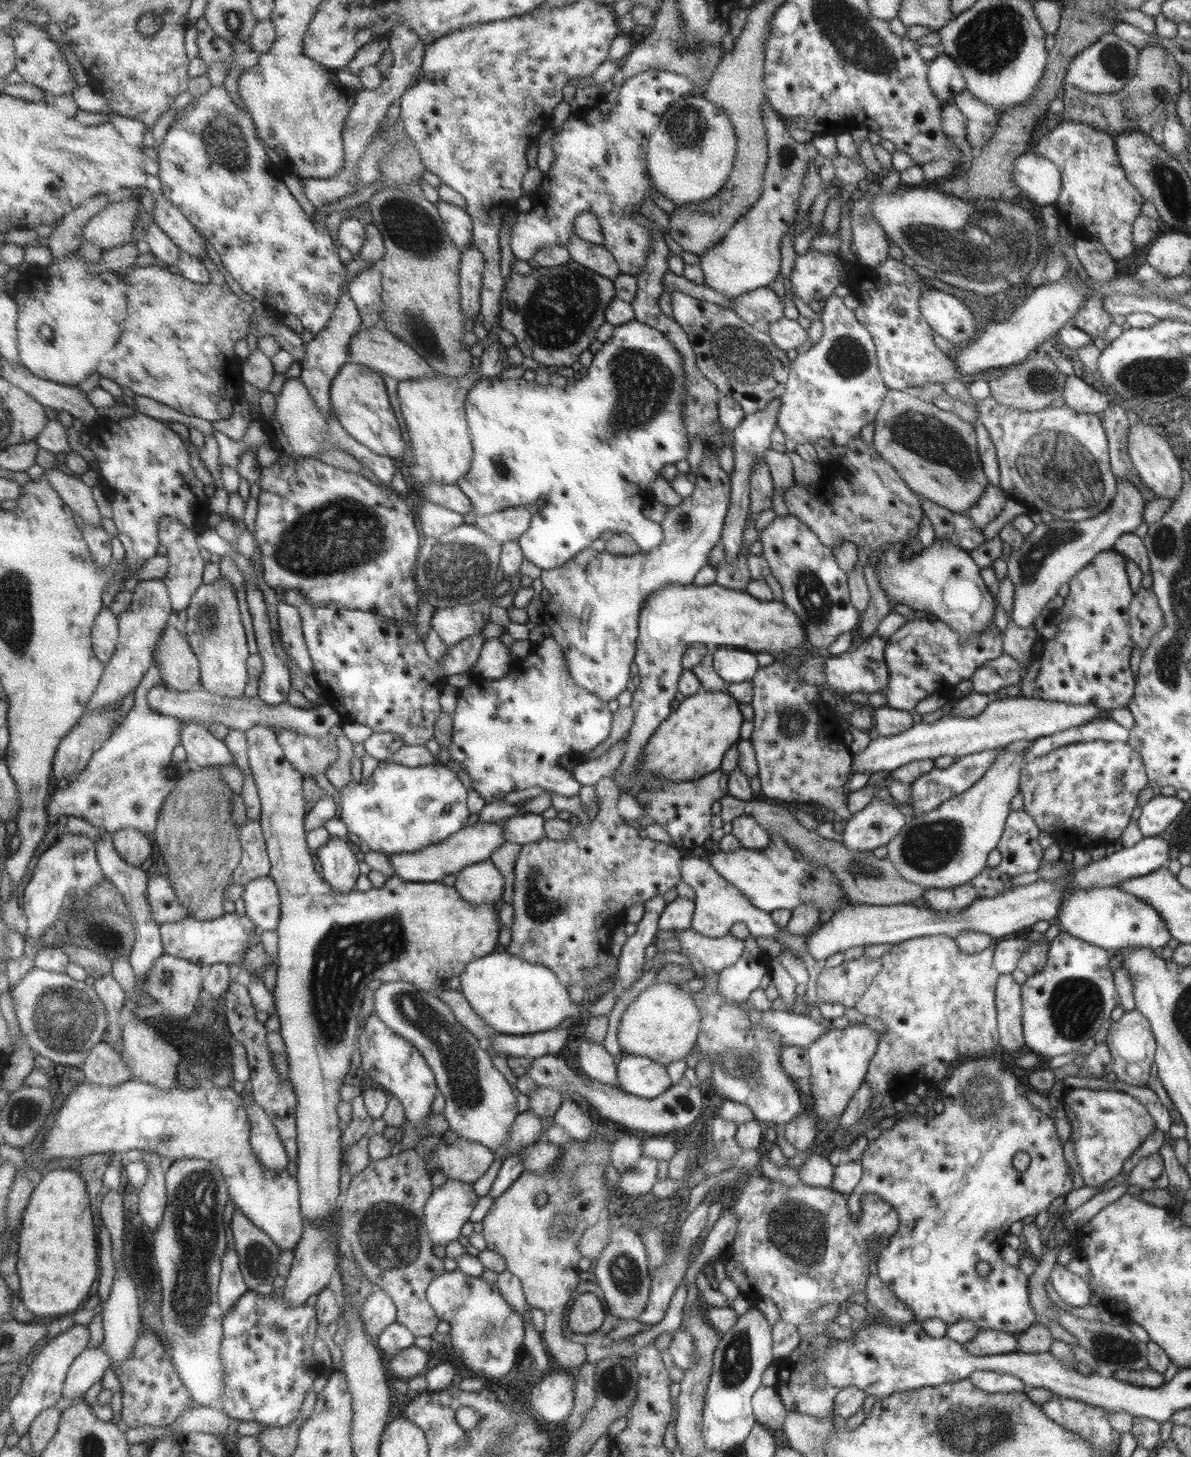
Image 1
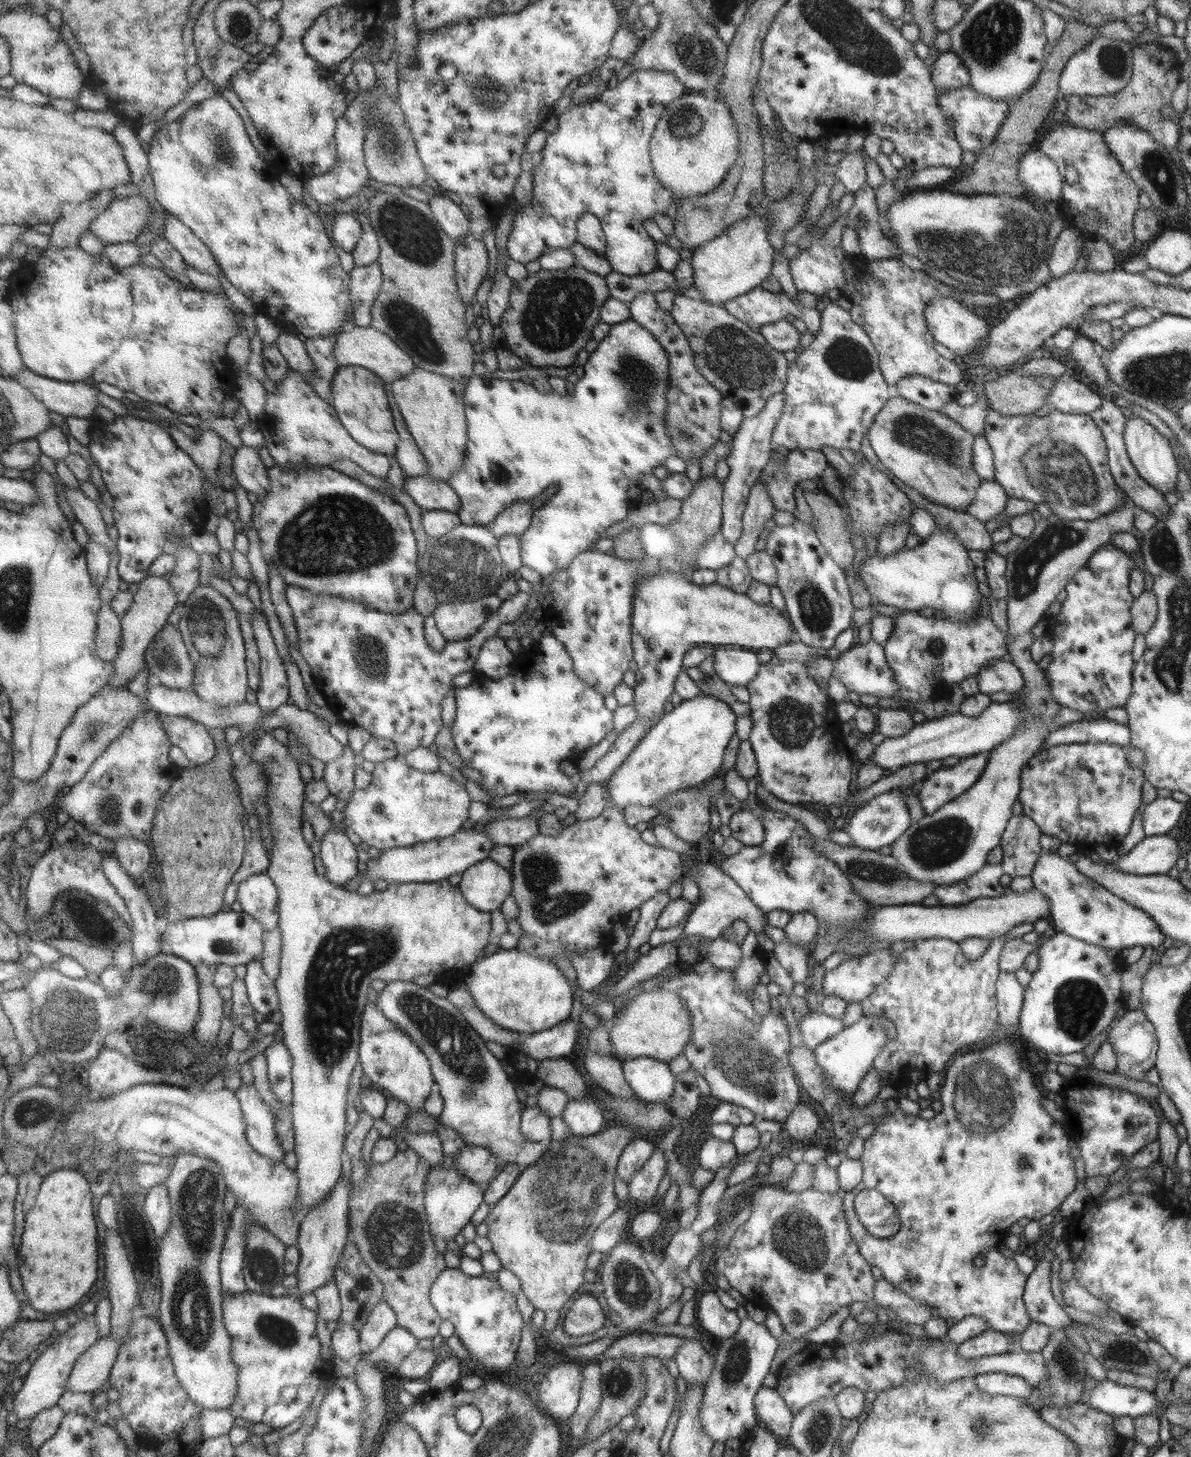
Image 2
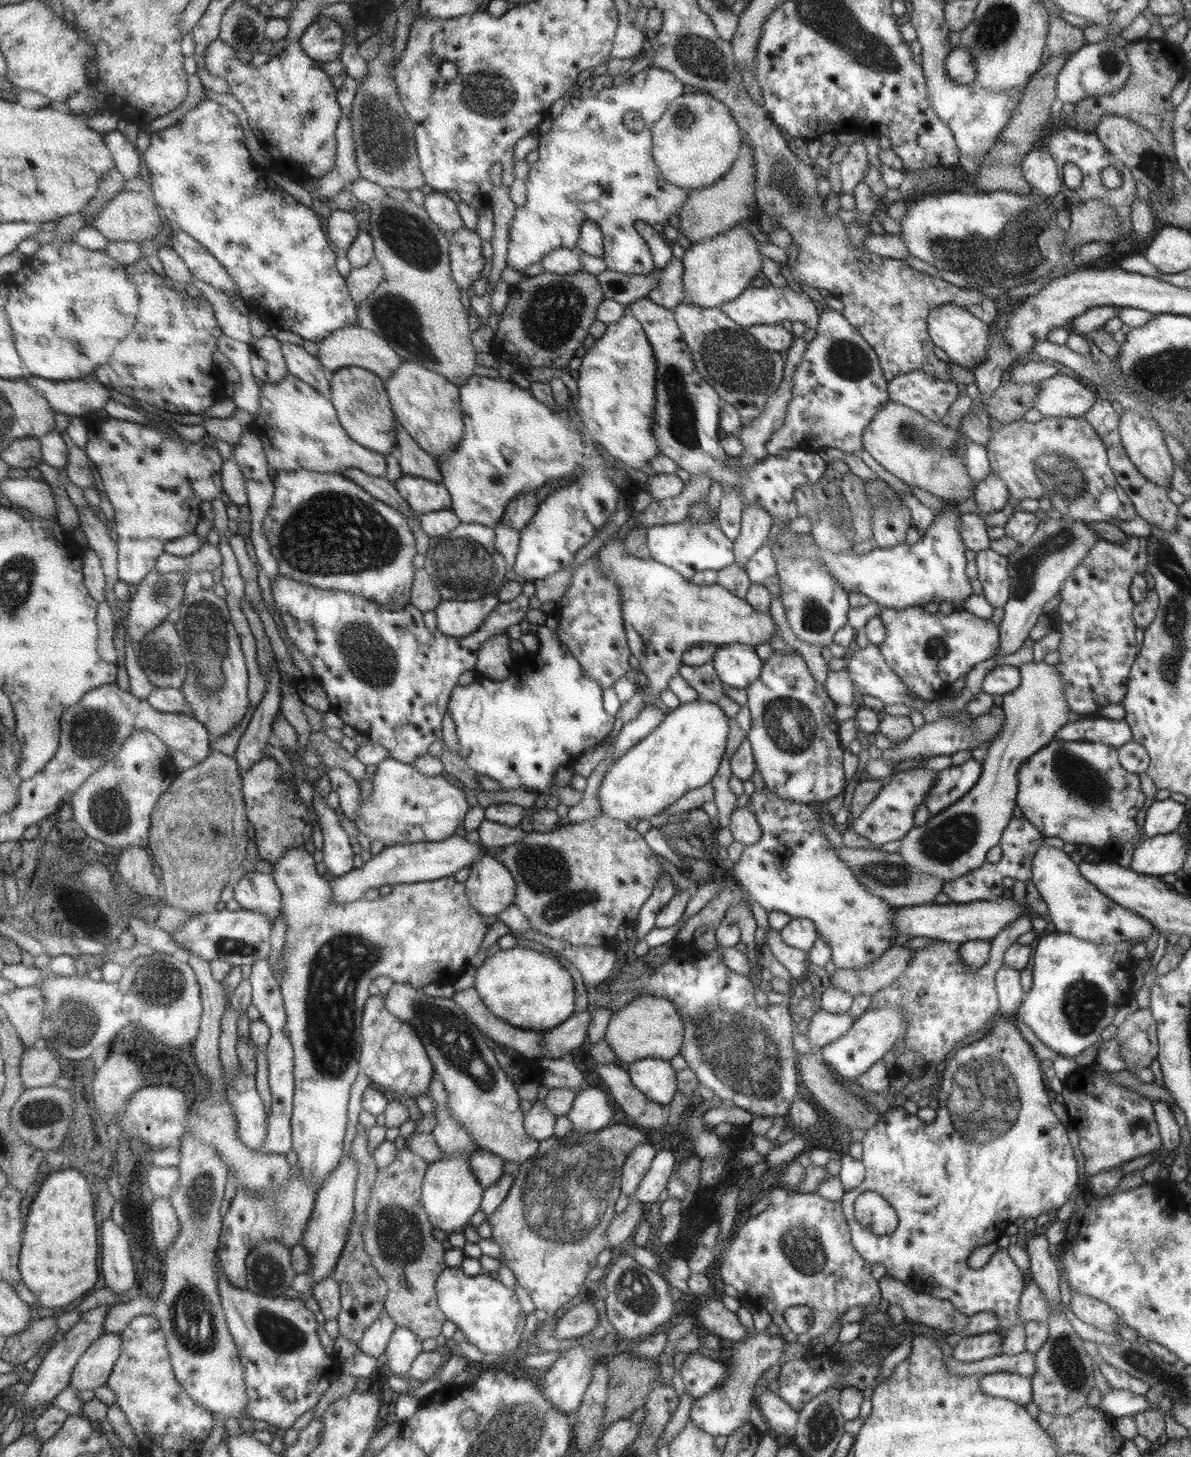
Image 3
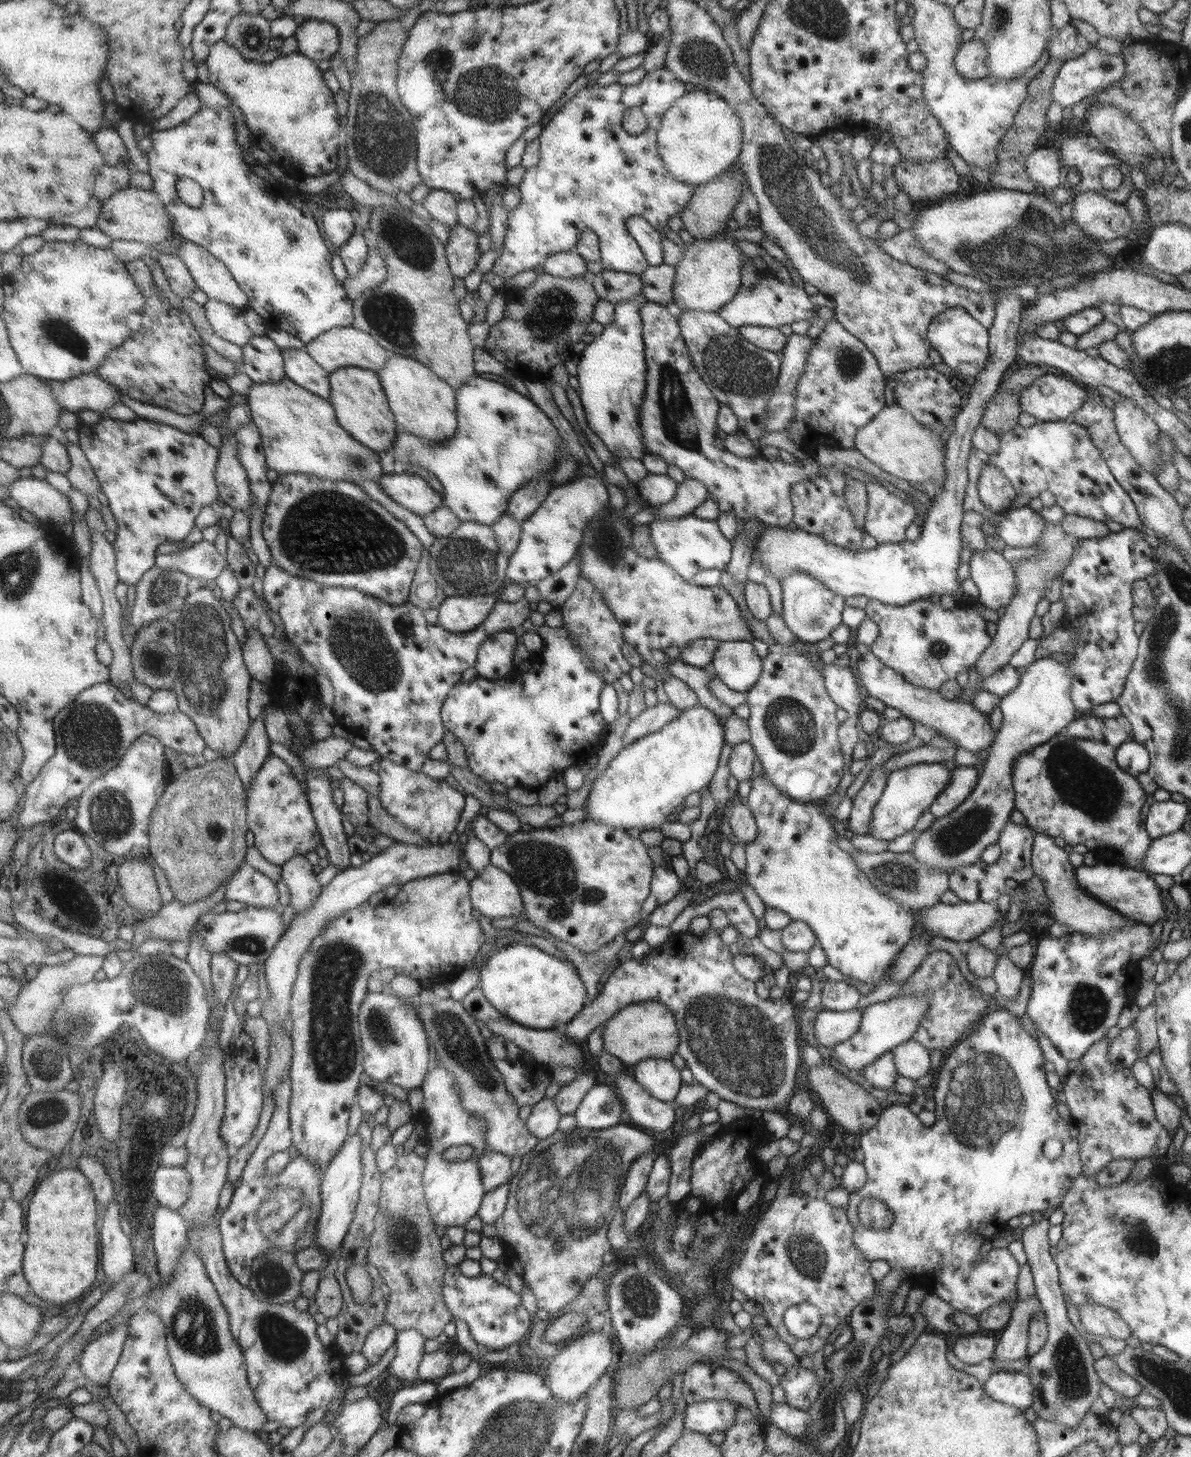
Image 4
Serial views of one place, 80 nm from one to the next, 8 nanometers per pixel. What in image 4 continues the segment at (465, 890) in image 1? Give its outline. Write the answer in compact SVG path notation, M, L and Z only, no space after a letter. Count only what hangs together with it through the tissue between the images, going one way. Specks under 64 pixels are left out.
M489 864L470 881L469 898L473 908L487 918L511 918L523 914L519 887L511 876Z

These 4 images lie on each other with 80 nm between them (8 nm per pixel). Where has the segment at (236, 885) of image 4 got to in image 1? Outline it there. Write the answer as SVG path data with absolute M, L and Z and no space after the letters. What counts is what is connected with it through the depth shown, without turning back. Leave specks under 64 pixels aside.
M255 878L242 885L241 896L245 916L258 931L275 930L279 920L279 895L271 878Z

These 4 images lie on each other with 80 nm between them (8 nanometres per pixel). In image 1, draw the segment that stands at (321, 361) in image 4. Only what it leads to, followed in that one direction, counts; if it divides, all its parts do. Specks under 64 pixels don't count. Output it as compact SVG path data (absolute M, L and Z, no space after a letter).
M363 327L363 330L359 330L357 334L353 334L353 338L349 342L349 358L346 359L346 362L366 366L380 375L387 378L394 378L398 382L438 373L434 372L411 347L400 342L399 339L384 328Z

